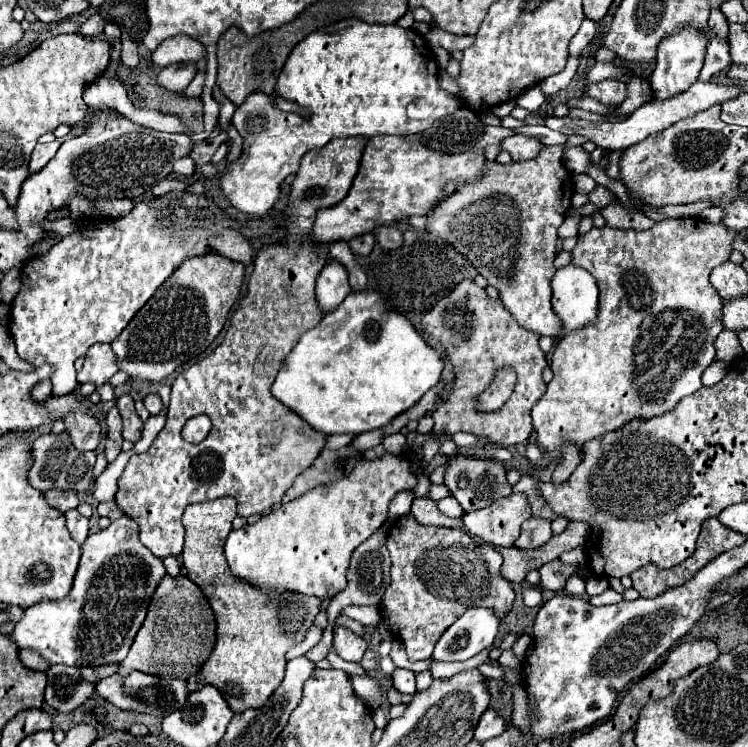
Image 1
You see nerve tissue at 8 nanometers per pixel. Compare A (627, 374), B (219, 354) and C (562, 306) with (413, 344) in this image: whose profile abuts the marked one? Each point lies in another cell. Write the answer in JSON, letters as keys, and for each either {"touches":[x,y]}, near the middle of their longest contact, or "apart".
{"A":"apart","B":{"touches":[275,378]},"C":"apart"}

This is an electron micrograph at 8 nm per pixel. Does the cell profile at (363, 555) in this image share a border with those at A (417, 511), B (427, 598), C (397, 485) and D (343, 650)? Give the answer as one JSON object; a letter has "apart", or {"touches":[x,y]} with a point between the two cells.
{"A":"apart","B":{"touches":[390,568]},"C":{"touches":[350,562]},"D":{"touches":[333,637]}}

